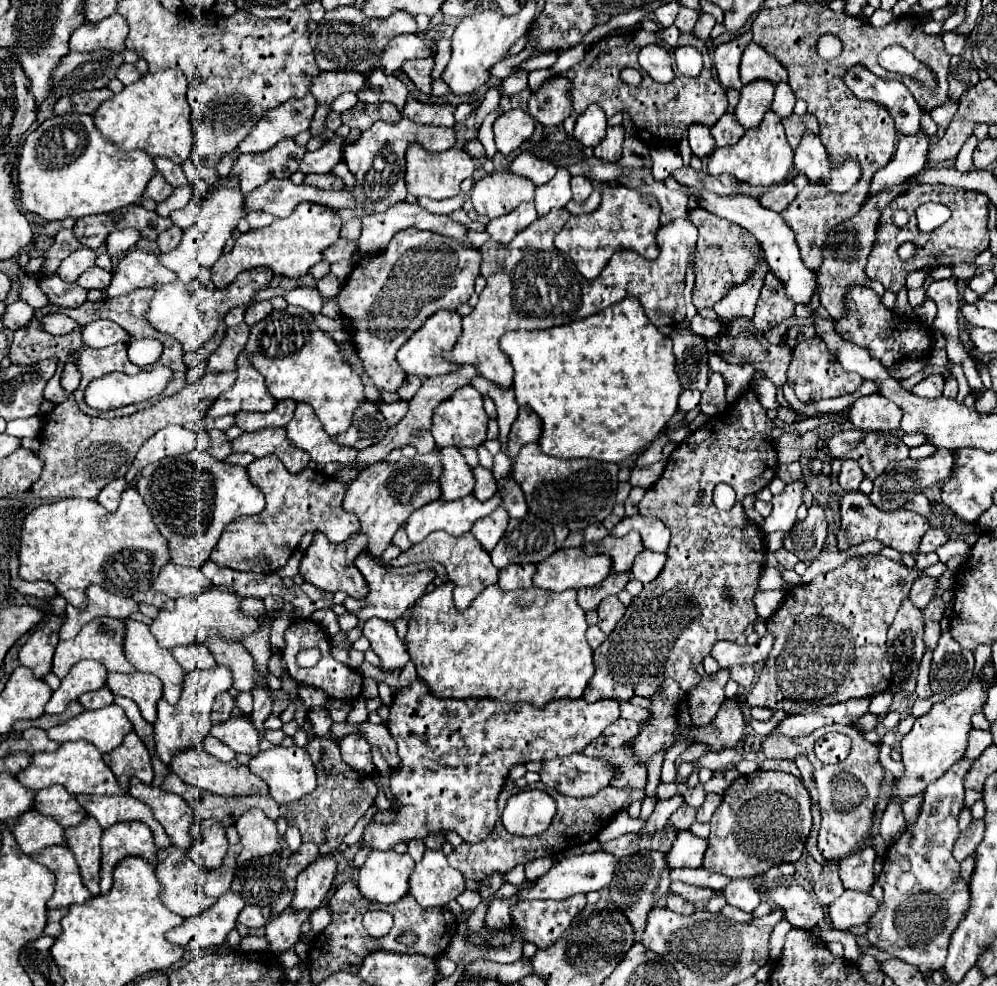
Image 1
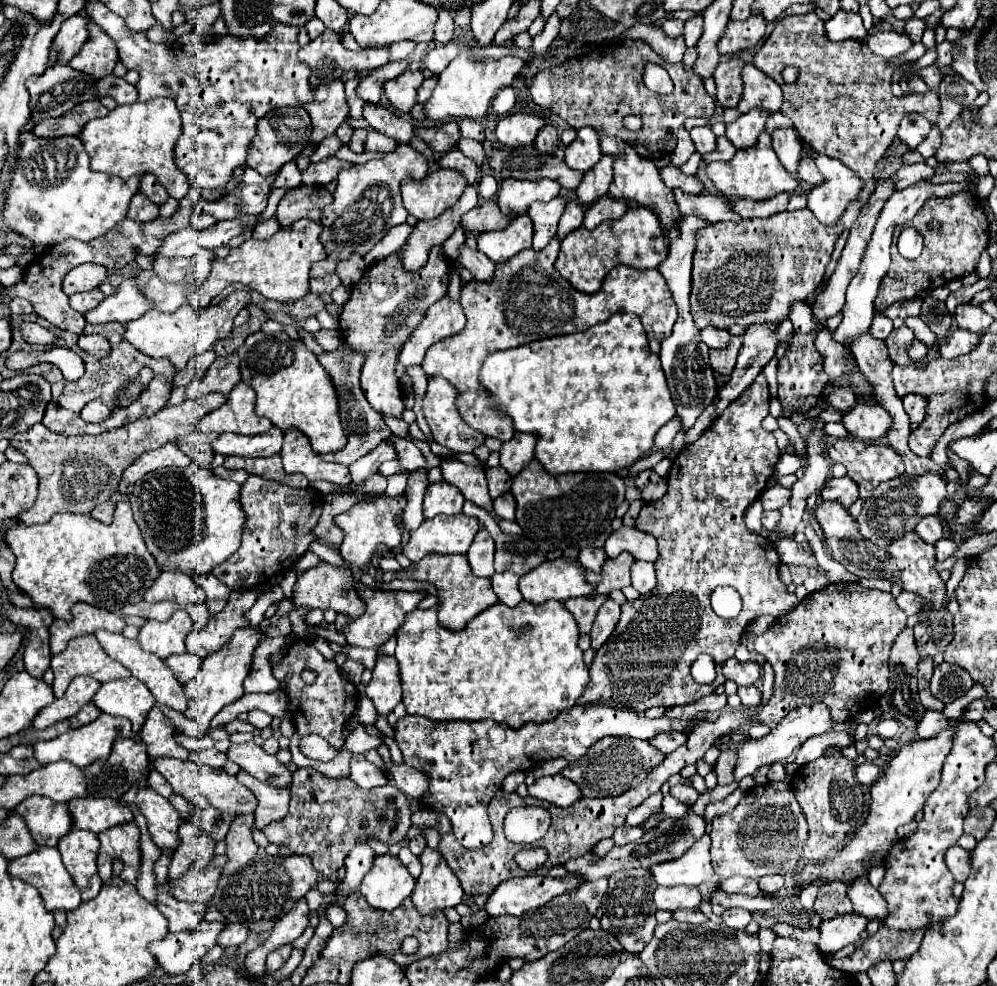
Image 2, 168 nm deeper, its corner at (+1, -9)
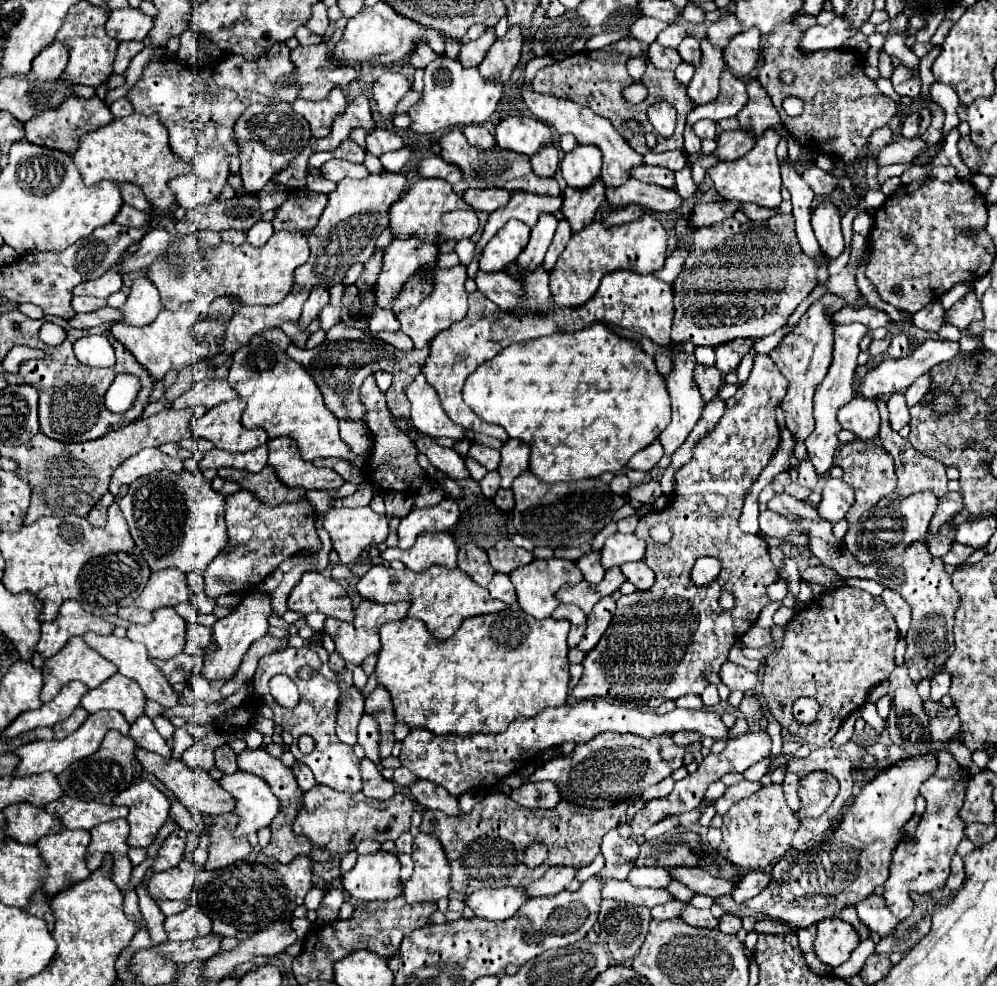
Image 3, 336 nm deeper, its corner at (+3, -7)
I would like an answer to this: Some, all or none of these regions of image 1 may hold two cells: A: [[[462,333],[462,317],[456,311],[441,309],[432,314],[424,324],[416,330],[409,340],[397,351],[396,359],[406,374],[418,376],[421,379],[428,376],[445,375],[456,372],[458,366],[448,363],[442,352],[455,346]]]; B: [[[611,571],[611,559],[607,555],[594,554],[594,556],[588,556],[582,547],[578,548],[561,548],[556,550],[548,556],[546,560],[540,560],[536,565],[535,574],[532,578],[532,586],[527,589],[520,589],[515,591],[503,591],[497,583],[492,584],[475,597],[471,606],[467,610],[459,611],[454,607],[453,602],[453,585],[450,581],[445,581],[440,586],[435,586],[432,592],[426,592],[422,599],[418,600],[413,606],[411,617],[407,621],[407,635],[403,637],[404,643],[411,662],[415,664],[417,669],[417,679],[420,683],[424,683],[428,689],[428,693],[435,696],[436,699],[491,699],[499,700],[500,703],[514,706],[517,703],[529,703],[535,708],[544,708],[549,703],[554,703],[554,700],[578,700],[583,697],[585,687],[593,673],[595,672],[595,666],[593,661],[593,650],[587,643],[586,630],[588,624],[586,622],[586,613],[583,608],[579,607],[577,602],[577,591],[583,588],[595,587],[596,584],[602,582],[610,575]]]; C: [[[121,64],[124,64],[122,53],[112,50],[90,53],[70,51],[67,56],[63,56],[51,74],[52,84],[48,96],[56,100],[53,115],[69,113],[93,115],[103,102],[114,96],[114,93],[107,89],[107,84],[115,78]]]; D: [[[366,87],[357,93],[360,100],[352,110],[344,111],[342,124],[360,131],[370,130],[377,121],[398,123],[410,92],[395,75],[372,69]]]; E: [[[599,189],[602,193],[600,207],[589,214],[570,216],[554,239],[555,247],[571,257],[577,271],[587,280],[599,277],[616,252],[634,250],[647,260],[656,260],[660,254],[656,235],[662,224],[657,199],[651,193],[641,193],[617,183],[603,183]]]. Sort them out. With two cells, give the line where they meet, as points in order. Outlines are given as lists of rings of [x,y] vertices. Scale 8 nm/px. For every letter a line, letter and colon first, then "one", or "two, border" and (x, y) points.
A: one
B: two, border (532, 585), (550, 591), (559, 592), (569, 588), (576, 591)
C: two, border (106, 87), (79, 91), (64, 95), (56, 100)
D: two, border (359, 101), (367, 103), (389, 102), (401, 112)
E: one

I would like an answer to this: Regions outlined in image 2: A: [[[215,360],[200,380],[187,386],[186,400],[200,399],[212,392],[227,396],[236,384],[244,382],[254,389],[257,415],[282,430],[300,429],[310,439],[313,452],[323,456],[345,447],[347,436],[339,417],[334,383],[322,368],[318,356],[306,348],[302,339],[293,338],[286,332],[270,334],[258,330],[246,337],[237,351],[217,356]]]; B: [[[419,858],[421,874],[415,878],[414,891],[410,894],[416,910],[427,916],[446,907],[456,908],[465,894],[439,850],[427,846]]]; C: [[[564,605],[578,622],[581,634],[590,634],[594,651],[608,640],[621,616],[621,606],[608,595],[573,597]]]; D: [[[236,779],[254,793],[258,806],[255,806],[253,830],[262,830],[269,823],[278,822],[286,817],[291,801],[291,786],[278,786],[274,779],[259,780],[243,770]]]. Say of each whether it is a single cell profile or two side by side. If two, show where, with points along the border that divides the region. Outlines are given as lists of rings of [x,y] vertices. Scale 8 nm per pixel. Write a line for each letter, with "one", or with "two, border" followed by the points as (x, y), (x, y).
A: two, border (237, 351), (239, 366), (241, 381)
B: one
C: two, border (609, 598), (597, 609), (589, 632)
D: one

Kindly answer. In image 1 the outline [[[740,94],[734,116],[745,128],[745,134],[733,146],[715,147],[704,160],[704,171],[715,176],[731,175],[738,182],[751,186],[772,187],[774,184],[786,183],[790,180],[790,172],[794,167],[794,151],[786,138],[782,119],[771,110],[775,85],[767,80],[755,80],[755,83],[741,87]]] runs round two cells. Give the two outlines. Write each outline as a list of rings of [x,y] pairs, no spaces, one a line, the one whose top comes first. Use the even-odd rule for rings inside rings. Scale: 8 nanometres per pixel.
[[[755,80],[755,83],[741,87],[740,94],[734,116],[746,131],[758,128],[765,113],[771,109],[775,85],[767,80]]]
[[[769,109],[758,128],[745,131],[743,137],[733,146],[715,147],[704,161],[706,173],[715,176],[731,175],[738,182],[751,186],[772,187],[790,180],[790,172],[794,167],[794,151],[786,138],[782,119]]]

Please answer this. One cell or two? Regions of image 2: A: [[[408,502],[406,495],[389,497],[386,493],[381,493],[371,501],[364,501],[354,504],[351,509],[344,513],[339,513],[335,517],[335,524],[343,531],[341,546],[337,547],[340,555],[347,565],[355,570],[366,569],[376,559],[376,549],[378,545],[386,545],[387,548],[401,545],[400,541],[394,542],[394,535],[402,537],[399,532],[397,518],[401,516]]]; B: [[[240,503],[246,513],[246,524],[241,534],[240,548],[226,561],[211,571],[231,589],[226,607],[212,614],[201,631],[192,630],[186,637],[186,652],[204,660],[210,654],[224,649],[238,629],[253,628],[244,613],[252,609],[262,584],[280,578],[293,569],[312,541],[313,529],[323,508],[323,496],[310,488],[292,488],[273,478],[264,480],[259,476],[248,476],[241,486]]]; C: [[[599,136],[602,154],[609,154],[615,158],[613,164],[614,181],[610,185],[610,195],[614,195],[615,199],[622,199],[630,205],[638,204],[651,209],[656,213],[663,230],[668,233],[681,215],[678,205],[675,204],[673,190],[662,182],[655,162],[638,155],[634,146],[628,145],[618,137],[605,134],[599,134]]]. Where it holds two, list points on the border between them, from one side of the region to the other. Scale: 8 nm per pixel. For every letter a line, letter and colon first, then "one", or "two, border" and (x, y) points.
A: one
B: two, border (260, 589), (245, 589), (231, 591)
C: one

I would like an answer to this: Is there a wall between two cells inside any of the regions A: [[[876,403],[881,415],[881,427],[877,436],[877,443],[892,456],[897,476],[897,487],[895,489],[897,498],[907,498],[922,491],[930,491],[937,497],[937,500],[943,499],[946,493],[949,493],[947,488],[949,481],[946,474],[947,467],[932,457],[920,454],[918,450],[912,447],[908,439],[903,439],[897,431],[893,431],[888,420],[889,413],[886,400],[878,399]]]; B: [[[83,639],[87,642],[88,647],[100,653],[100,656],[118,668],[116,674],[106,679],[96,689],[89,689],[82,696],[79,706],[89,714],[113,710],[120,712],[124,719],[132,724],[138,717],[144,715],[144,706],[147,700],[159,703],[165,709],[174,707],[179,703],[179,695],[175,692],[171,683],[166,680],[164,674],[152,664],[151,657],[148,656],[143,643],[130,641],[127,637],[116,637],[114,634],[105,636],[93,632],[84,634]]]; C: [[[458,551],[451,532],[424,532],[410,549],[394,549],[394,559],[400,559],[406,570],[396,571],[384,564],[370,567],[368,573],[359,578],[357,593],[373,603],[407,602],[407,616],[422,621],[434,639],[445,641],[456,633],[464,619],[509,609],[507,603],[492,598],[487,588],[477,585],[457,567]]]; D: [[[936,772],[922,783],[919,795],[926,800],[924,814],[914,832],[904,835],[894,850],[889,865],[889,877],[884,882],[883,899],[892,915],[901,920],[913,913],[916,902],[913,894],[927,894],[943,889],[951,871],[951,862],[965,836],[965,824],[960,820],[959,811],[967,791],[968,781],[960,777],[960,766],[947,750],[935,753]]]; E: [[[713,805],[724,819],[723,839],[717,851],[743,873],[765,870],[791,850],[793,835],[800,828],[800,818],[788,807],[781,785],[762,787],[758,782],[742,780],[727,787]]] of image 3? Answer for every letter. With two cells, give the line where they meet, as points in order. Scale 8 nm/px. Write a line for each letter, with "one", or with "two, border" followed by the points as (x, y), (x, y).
A: one
B: two, border (117, 672), (131, 678), (138, 685), (146, 700)
C: two, border (456, 567), (448, 568), (433, 564), (422, 572), (406, 569)
D: one
E: two, border (761, 788), (750, 796), (738, 800), (722, 815)

